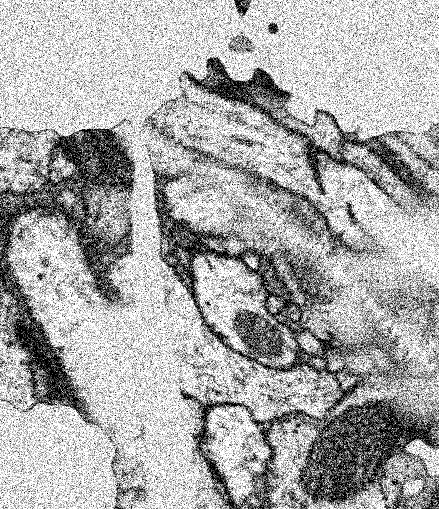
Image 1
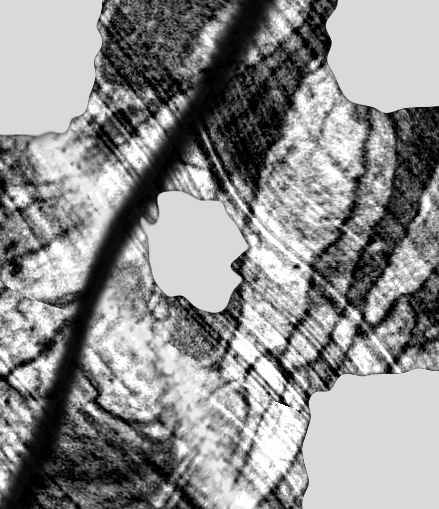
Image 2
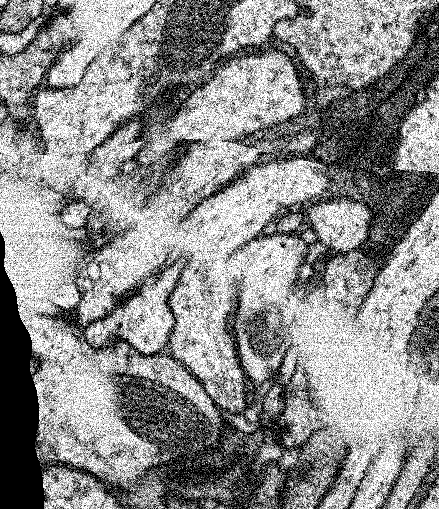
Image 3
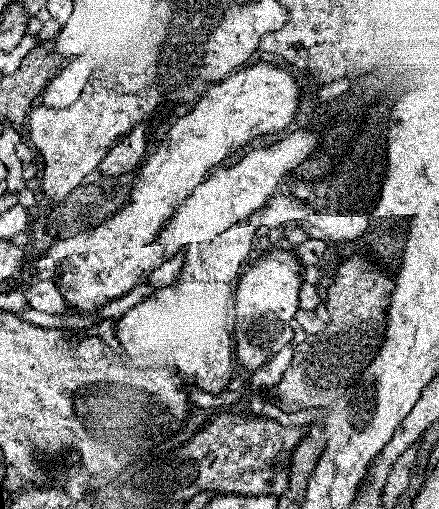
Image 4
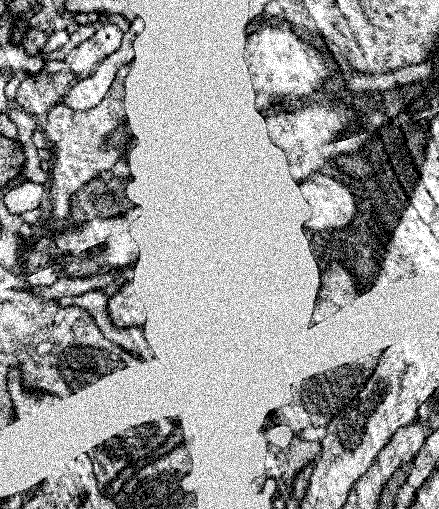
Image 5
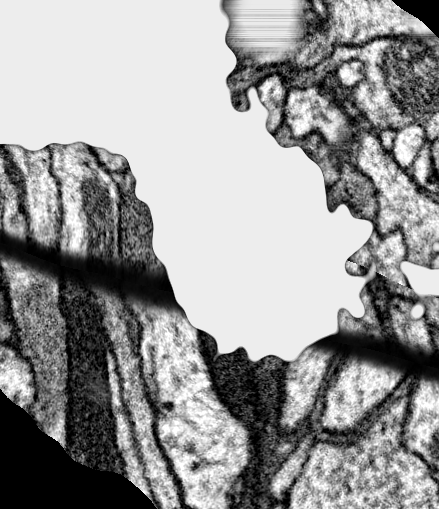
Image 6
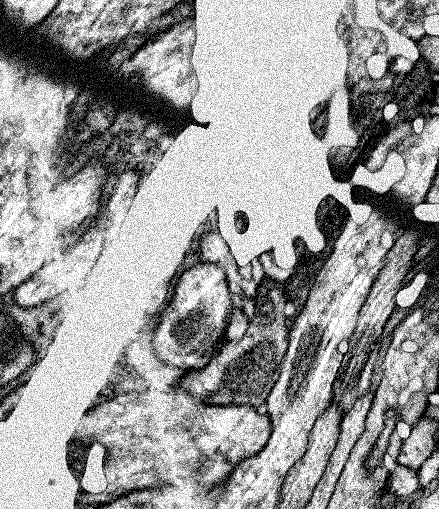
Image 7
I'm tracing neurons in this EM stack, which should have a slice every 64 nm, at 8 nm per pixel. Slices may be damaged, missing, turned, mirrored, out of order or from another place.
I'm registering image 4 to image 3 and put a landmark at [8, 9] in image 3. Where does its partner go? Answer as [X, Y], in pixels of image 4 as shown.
[4, 25]

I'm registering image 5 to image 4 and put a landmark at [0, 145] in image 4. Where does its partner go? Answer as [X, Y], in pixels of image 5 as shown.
[20, 133]

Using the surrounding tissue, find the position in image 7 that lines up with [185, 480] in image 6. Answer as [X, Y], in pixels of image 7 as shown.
[436, 161]

